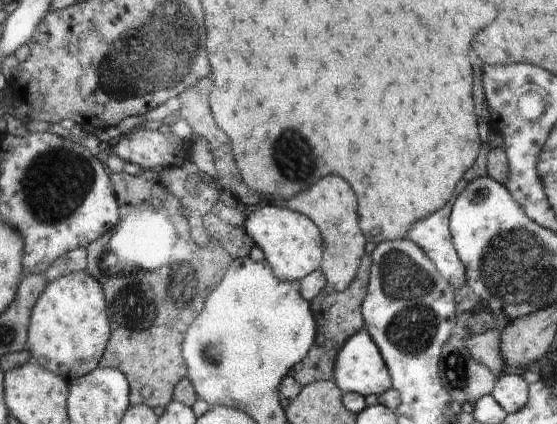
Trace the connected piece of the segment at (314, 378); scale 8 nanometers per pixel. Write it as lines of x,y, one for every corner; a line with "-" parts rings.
365,254
365,262
360,262
360,264
361,274
356,274
357,282
353,282
353,286
348,287
349,290
327,292
327,286
325,286
323,292
319,292
315,298
308,301
311,315
316,320
318,328
315,343
311,346
308,357
290,369
288,373
288,376
291,376
302,388
313,385
313,382
334,381
335,364
339,352
351,336
365,328
363,303
368,293
368,281
372,267
370,254

